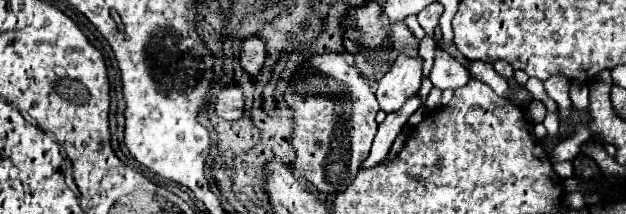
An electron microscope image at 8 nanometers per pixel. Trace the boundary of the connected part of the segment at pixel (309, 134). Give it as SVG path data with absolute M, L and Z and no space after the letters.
M331 53L307 61L307 65L297 71L297 77L293 77L291 85L283 93L283 99L295 109L295 175L305 177L321 193L343 191L353 183L375 137L375 113L379 103L369 83L355 67L347 65L343 55Z

